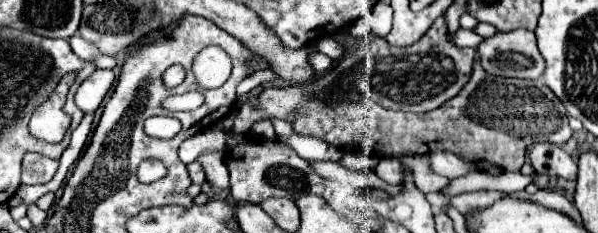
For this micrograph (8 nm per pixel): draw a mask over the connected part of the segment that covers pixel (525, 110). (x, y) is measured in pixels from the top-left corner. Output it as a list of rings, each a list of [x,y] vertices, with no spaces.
[[[479,61],[473,65],[473,73],[465,89],[461,89],[453,101],[447,101],[431,113],[415,115],[389,111],[373,101],[341,103],[333,105],[333,109],[329,109],[329,105],[321,105],[319,101],[309,101],[291,125],[299,135],[313,135],[335,147],[367,147],[379,153],[377,157],[397,157],[405,153],[421,155],[443,149],[469,161],[493,161],[505,171],[519,171],[531,145],[561,145],[573,135],[565,107],[557,101],[543,79],[525,81],[493,77]]]

